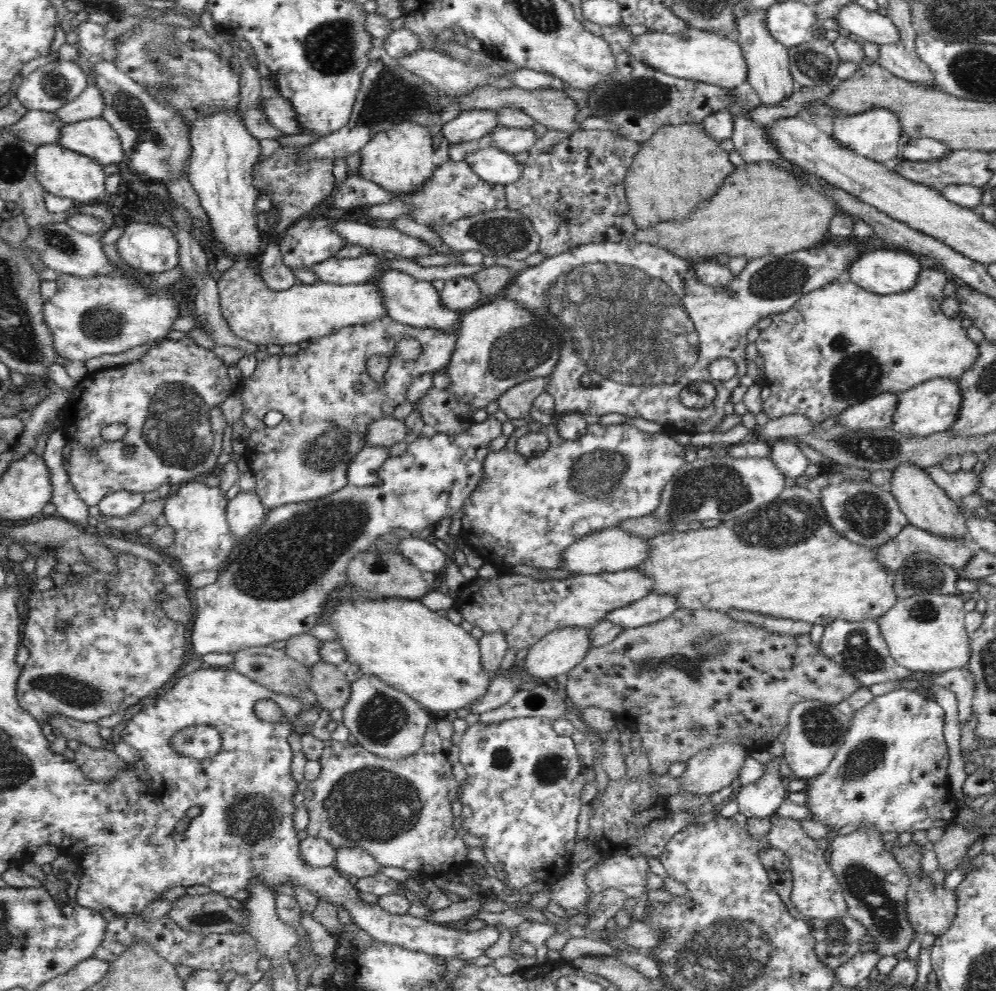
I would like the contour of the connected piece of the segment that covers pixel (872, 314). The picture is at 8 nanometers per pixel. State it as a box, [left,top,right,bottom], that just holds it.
[755,267,979,422]

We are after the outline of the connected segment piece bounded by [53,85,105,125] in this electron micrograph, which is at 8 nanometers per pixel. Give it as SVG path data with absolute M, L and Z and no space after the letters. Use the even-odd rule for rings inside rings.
M96 85L87 86L74 100L54 110L58 121L64 125L102 117L104 92Z

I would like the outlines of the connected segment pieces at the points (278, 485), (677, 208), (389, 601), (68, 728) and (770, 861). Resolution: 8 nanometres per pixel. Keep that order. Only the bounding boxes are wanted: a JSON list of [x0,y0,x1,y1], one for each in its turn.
[[241,317,458,510],[623,123,735,229],[326,597,495,715],[48,716,104,749],[757,846,793,906]]

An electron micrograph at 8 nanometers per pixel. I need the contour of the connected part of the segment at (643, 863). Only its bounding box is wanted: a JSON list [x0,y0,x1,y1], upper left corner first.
[585,855,650,899]

